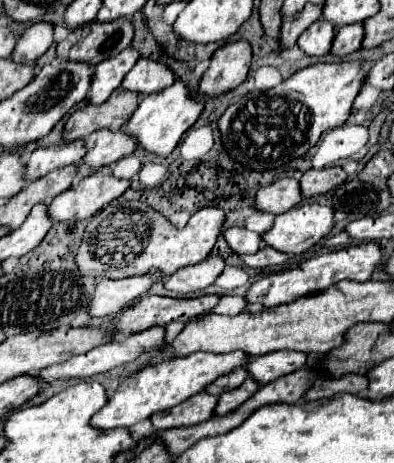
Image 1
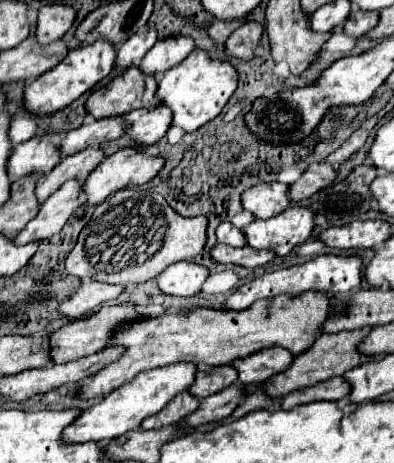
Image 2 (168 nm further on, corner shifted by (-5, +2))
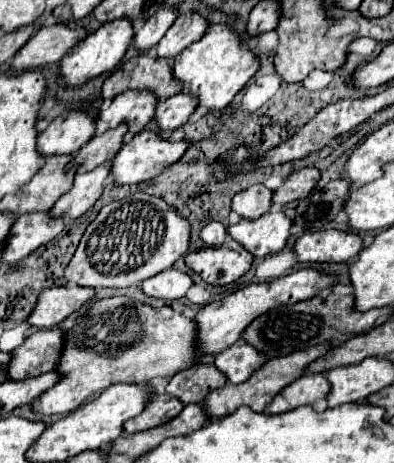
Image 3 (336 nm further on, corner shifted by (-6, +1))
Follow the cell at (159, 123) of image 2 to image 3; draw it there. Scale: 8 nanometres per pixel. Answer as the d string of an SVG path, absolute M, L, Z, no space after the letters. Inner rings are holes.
M179 93L175 97L169 97L167 101L157 103L153 121L157 121L159 131L175 131L187 123L195 107L197 107L197 101L193 97Z

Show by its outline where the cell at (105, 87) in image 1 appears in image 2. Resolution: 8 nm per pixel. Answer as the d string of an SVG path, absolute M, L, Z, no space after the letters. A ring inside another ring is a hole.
M148 28L144 32L138 32L134 36L130 36L118 50L118 56L116 56L116 66L120 70L126 70L134 64L140 64L140 60L146 56L146 52L156 44L158 40L158 34Z

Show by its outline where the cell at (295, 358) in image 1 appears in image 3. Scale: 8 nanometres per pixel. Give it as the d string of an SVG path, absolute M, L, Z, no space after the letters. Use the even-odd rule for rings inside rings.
M241 339L239 343L231 345L231 349L225 349L223 353L217 353L213 363L219 371L223 371L227 375L227 379L231 383L243 383L267 359L269 357L263 357L263 353L255 353L255 349L251 349L251 345L247 345Z

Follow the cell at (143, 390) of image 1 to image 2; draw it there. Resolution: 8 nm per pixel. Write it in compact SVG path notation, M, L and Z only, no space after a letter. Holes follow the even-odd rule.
M168 364L162 368L154 368L150 372L148 370L140 372L130 382L122 384L120 388L104 396L98 404L82 410L80 416L74 420L74 424L64 428L62 442L64 444L104 442L118 438L130 430L138 430L144 418L160 412L166 406L166 402L170 402L178 392L184 392L190 386L190 382L194 382L194 372L196 372L194 364Z

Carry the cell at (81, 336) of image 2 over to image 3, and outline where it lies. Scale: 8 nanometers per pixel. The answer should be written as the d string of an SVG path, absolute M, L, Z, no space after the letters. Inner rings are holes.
M51 327L39 329L31 337L27 337L25 343L13 351L9 377L21 381L47 371L55 371L55 365L59 363L59 353L63 353L61 341L65 335L65 329Z

